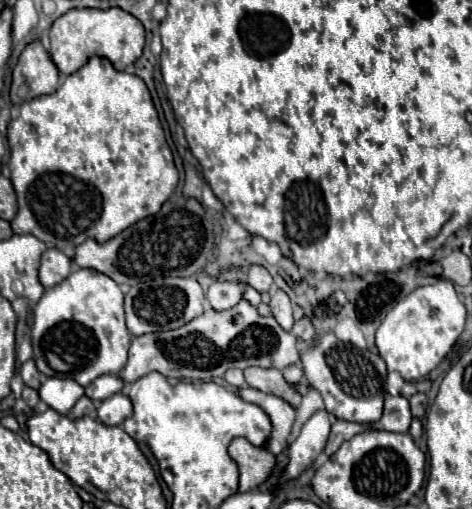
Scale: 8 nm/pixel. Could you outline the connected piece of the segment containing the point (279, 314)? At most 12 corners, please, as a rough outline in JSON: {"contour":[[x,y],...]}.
{"contour":[[283,290],[271,296],[273,318],[283,330],[293,328],[291,300]]}

